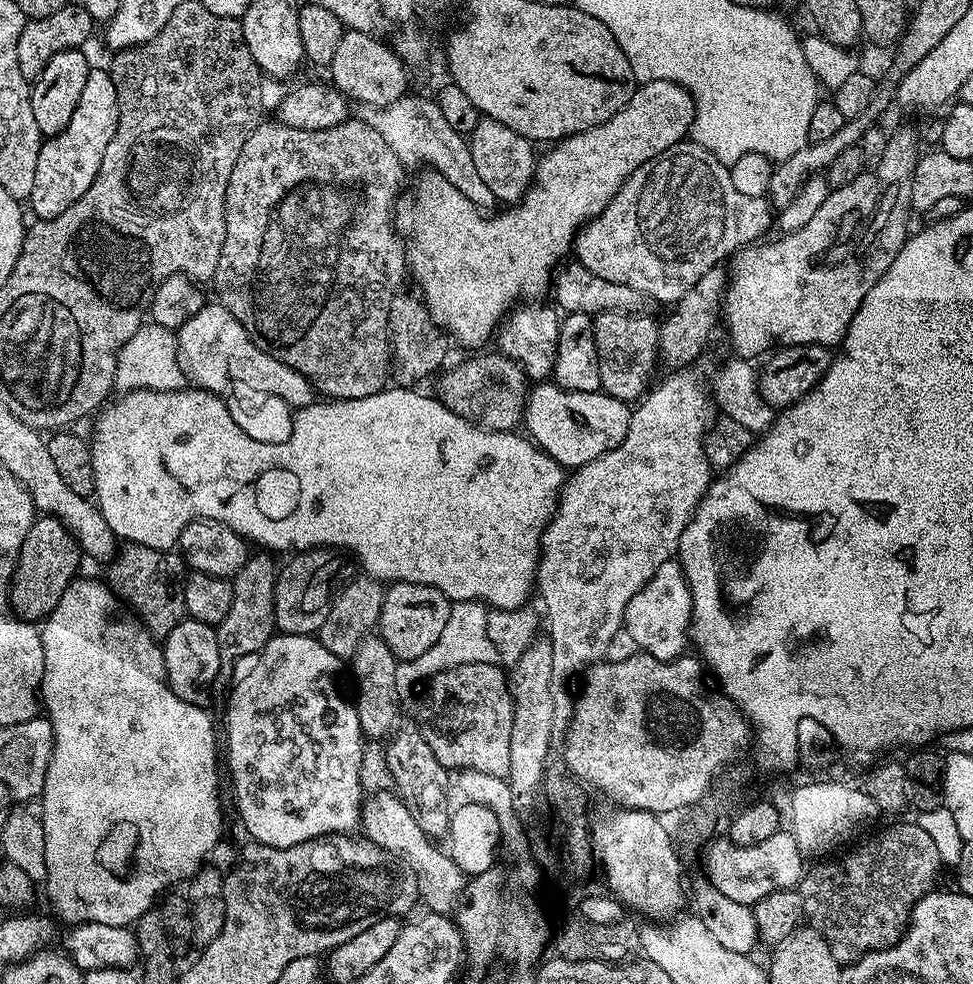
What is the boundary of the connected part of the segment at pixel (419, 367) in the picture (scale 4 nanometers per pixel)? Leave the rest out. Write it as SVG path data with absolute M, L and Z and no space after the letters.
M407 290L396 293L395 298L390 302L388 330L392 334L401 332L404 335L392 340L390 376L397 385L420 386L427 376L435 377L445 367L444 359L450 347L449 337L436 325L430 310L419 295L411 296Z

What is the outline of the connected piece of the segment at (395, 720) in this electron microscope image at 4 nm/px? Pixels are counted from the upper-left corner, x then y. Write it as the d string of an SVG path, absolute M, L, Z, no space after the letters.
M371 634L358 646L357 652L350 659L350 665L352 665L352 676L356 679L356 696L354 695L356 713L365 737L391 737L402 723L400 717L402 677L398 671L396 655L390 650L390 646L386 646L380 635Z

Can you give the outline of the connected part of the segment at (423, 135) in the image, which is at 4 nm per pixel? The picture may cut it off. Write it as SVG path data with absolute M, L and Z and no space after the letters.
M406 94L398 102L384 108L376 108L362 102L355 103L352 108L353 119L360 120L377 131L405 167L411 168L422 162L431 164L430 168L435 173L458 189L462 195L470 198L477 208L493 209L490 207L493 205L495 207L498 201L475 169L468 140L463 133L447 125L446 118L443 117L442 110L438 109L435 99L412 95Z

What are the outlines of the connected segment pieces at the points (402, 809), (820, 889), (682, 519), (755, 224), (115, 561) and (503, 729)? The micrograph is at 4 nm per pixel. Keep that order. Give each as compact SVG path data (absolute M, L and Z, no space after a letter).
M380 792L377 796L372 796L369 800L367 797L363 801L363 835L374 841L389 857L399 860L411 873L416 881L419 899L428 903L427 911L437 912L442 917L455 913L461 907L462 893L466 888L464 871L452 861L447 851L440 849L439 852L436 849L439 847L426 834L422 834L422 830L418 830L418 822L414 822L410 810L399 795L389 792Z
M892 822L889 828L870 837L865 844L858 845L841 860L816 864L813 868L811 865L798 885L805 917L810 921L811 927L822 934L826 946L830 946L830 954L834 954L842 966L862 959L867 952L877 952L889 944L895 944L904 935L911 921L914 905L937 887L936 879L940 876L942 861L934 838L930 838L916 822L896 823L900 822Z
M696 374L678 376L678 380L672 378L670 382L662 380L635 405L624 441L597 460L575 469L565 479L564 489L560 491L560 505L540 540L540 566L536 572L536 583L538 588L552 588L552 592L592 590L594 594L540 598L548 616L547 620L545 614L547 627L548 624L550 626L549 637L554 655L553 747L563 745L563 733L567 731L575 708L573 693L570 694L564 684L572 676L578 676L605 657L616 632L623 629L625 608L630 598L642 590L642 586L646 586L662 562L673 559L679 551L682 532L691 523L697 506L714 479L706 439L715 420L713 399L704 382L696 386Z
M681 142L652 160L647 160L642 167L634 170L634 174L630 174L603 214L589 220L577 232L574 256L576 252L578 263L598 274L598 278L628 286L646 298L652 299L653 296L672 306L696 285L706 270L717 267L724 262L720 260L728 255L731 257L737 250L755 245L763 237L760 235L773 224L774 209L765 197L740 194L731 182L729 165L714 158L710 150L698 143Z
M125 543L122 551L112 557L107 568L108 587L123 603L125 600L137 612L135 615L139 623L153 636L168 636L170 630L174 630L174 626L178 626L178 622L182 622L188 616L184 582L188 578L189 569L179 551Z
M499 663L463 664L436 673L426 687L428 697L424 700L418 727L430 750L434 750L434 758L449 770L469 768L507 777L515 706L505 669Z

